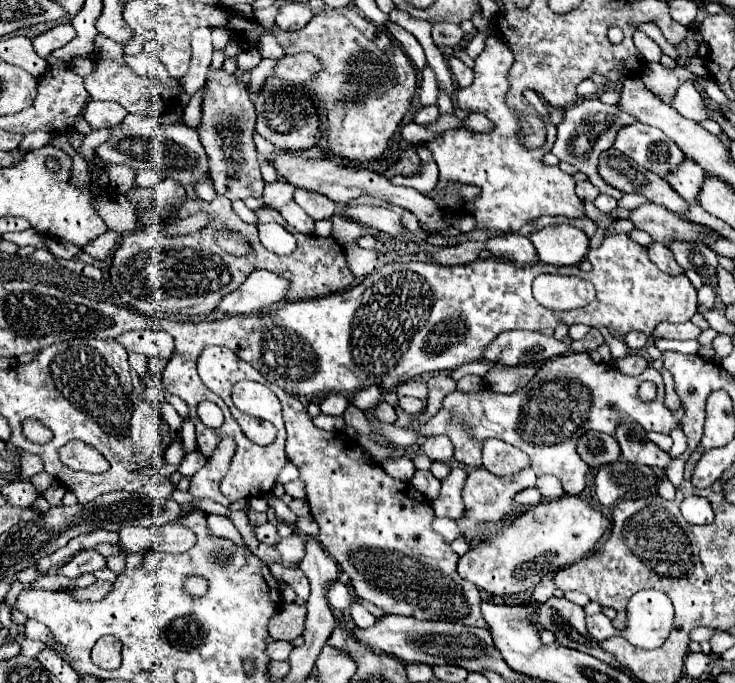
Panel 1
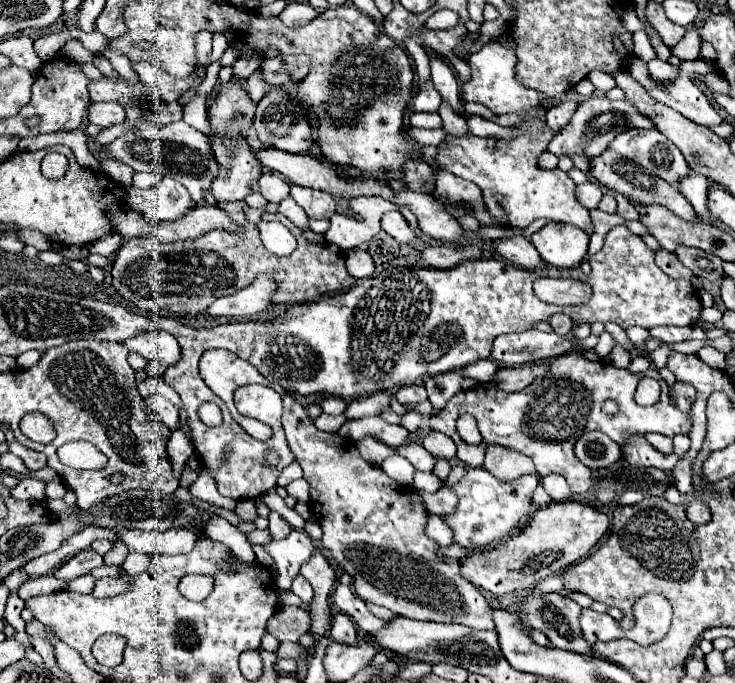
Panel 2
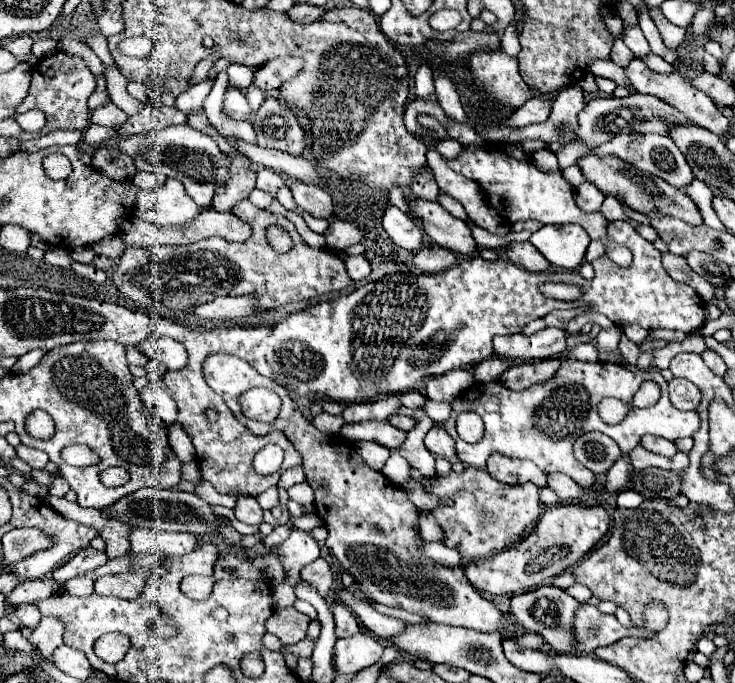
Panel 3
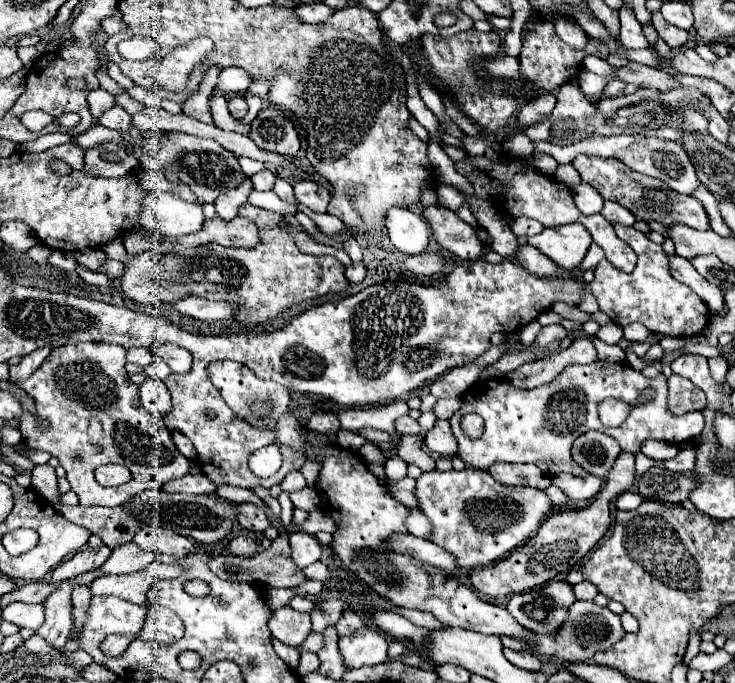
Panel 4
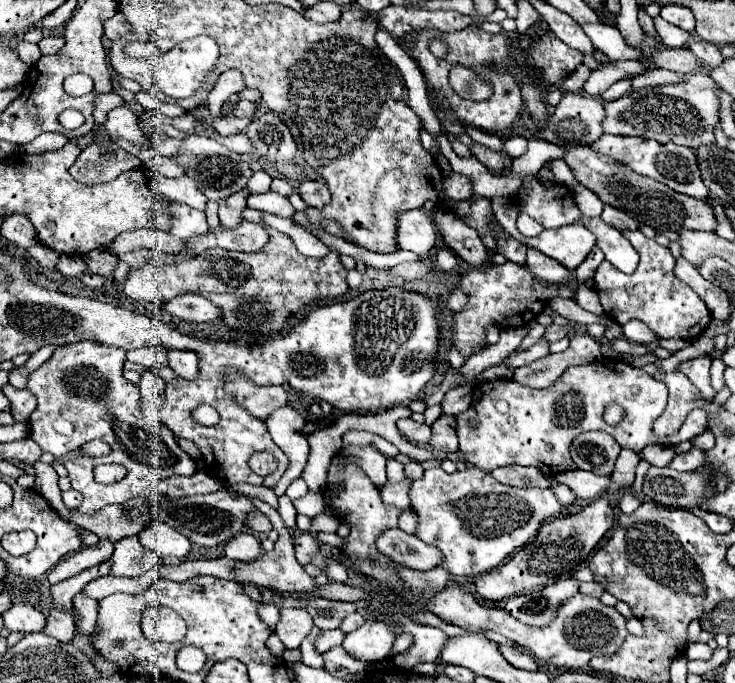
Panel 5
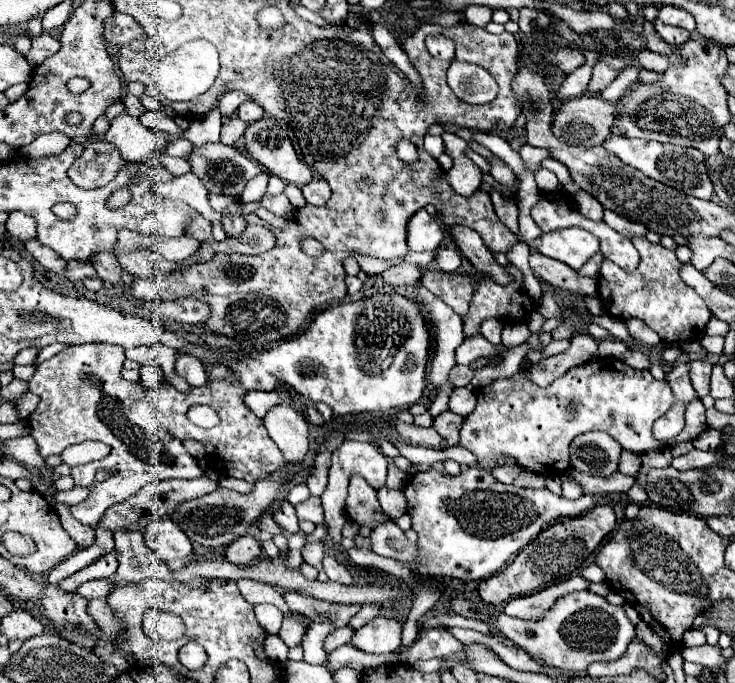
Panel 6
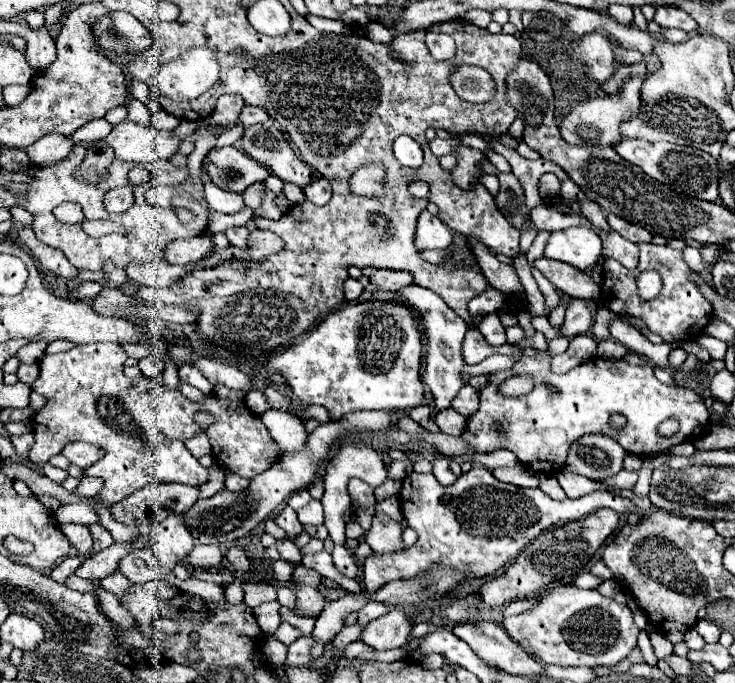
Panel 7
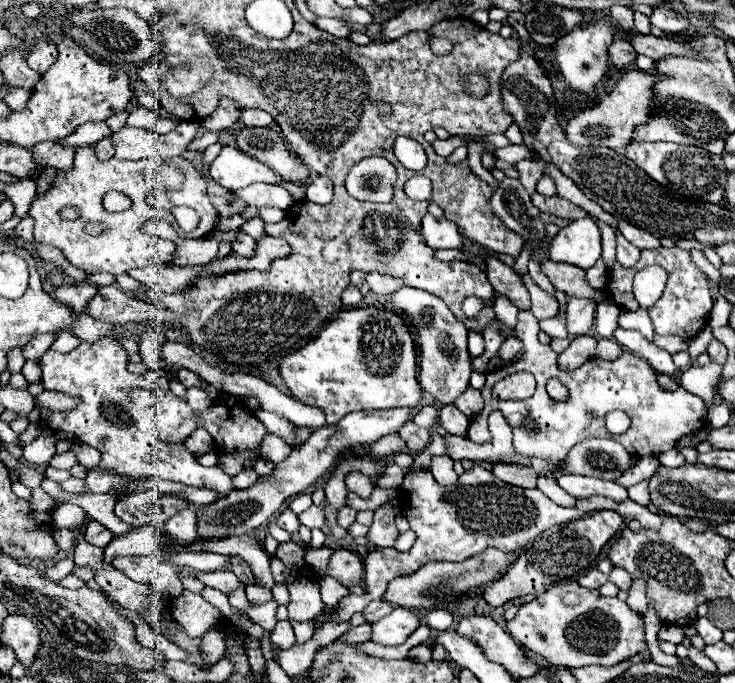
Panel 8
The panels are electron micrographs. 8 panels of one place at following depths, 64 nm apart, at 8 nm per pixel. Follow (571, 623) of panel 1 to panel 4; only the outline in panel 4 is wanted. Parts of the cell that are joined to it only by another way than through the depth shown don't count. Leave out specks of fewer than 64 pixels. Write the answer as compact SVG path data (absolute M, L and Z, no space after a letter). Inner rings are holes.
M552 580L532 592L514 594L506 608L520 626L538 634L556 636L568 618L568 608L574 602L572 586L564 580Z

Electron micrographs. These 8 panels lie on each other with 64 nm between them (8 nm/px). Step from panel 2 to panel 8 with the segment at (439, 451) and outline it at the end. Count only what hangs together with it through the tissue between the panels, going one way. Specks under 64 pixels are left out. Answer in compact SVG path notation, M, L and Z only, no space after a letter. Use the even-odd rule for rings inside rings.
M452 404L442 406L442 410L438 414L438 422L448 434L460 434L460 436L464 436L468 432L468 424L470 424L468 418Z

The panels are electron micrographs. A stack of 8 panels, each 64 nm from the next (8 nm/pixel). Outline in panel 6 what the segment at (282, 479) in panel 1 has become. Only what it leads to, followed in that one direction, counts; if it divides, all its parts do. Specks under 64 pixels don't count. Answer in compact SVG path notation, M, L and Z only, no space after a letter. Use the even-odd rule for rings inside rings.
M296 482L288 492L288 502L292 502L294 506L308 500L308 498L310 498L310 492L308 492L308 486L304 482Z

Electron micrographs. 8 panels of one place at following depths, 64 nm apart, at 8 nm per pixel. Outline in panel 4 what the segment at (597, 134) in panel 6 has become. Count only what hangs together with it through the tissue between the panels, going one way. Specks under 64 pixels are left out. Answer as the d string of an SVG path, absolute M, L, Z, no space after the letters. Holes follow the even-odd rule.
M568 82L558 88L556 92L556 106L540 124L528 126L528 138L532 142L544 140L558 146L568 146L572 142L584 140L588 134L586 130L586 116L594 112L592 102L582 94L576 82Z

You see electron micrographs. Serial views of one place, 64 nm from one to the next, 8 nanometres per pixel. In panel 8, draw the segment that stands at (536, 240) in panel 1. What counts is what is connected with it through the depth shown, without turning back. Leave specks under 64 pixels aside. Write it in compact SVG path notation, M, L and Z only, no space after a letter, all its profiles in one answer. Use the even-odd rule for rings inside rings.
M590 216L574 220L570 226L560 228L548 246L550 260L574 264L582 270L592 268L600 258L600 252L600 230Z

